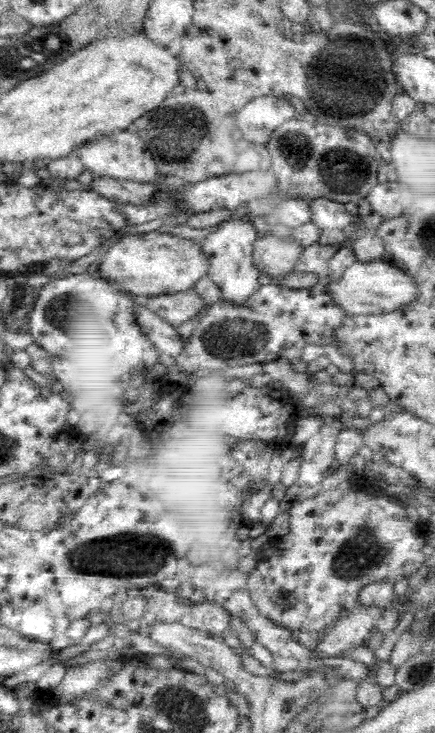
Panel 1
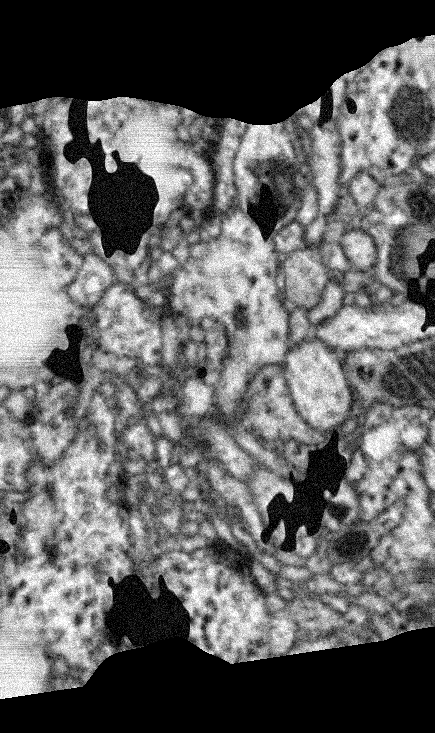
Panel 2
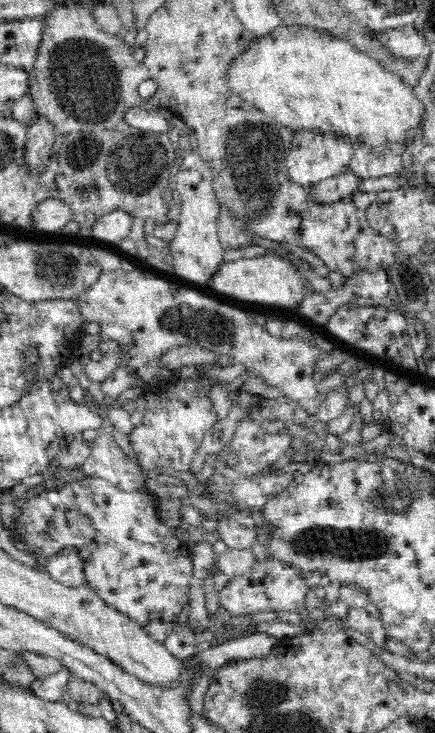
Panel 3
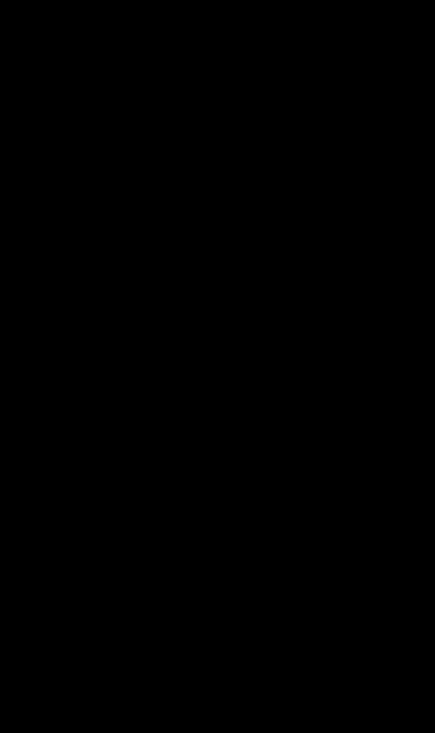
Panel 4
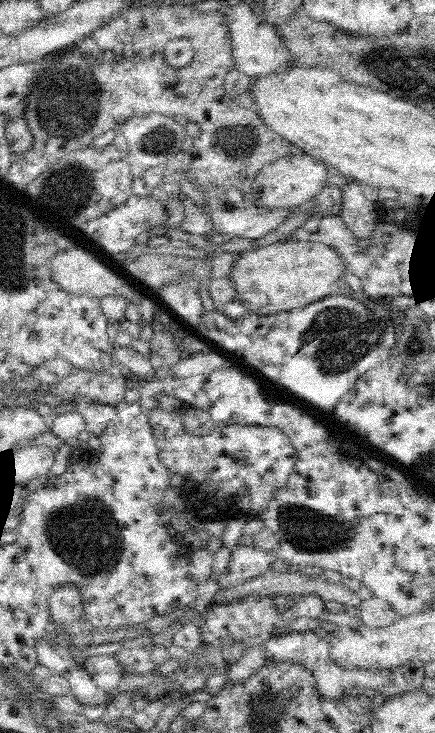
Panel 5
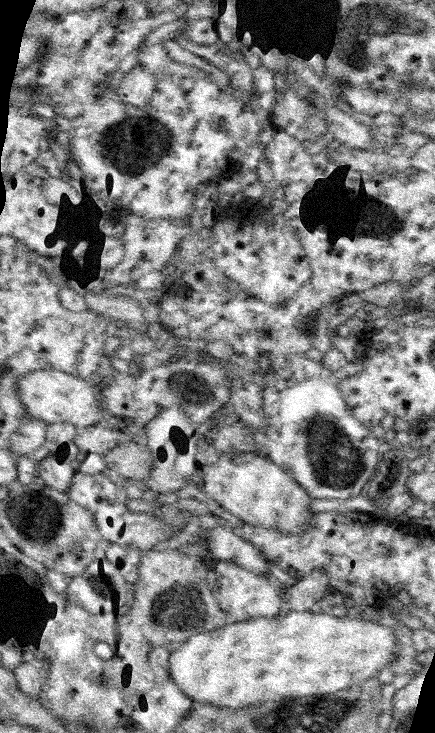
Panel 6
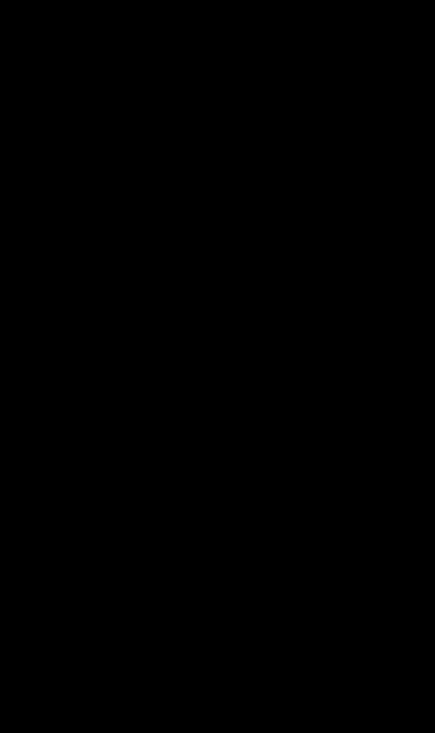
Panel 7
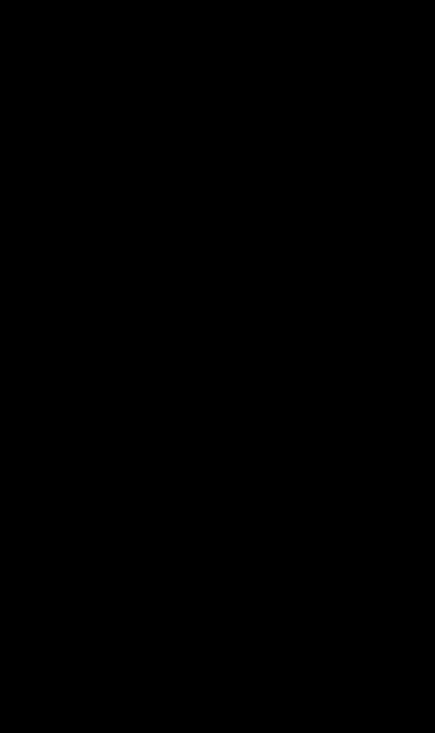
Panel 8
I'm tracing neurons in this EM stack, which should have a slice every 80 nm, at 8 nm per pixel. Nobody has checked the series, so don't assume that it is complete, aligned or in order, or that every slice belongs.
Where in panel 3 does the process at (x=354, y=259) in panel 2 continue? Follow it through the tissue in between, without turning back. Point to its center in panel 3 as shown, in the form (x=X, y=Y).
(x=108, y=231)

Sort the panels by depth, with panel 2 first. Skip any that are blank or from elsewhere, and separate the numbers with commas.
2, 3, 1, 6, 5

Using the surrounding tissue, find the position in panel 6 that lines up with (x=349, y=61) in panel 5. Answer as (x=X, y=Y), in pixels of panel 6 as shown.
(x=259, y=715)

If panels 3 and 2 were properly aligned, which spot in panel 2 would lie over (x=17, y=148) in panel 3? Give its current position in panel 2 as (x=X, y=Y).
(x=415, y=136)

